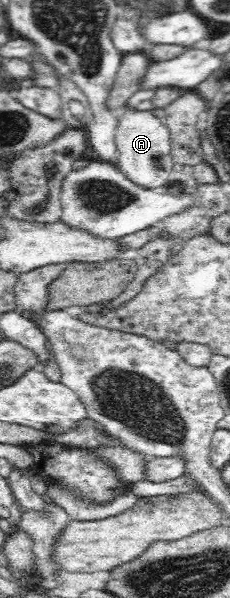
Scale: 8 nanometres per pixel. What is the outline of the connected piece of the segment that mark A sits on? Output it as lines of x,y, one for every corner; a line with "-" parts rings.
127,110
119,124
116,124
117,136
115,136
116,147
119,155
119,164
116,164
120,172
131,180
134,184
141,185
146,189
165,189
169,186
169,173
173,171
173,164
175,160
171,157
171,134
167,125
163,126
159,118
155,118
150,111
147,112
134,112
133,110

